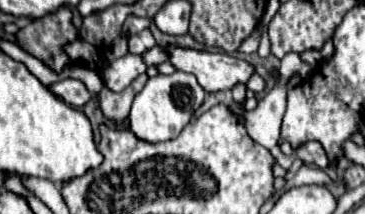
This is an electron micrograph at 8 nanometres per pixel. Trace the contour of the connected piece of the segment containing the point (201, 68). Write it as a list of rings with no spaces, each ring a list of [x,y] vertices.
[[[169,47],[169,53],[175,69],[193,73],[207,93],[231,91],[239,83],[247,85],[249,77],[255,73],[251,63],[227,53],[207,53],[181,47]]]

